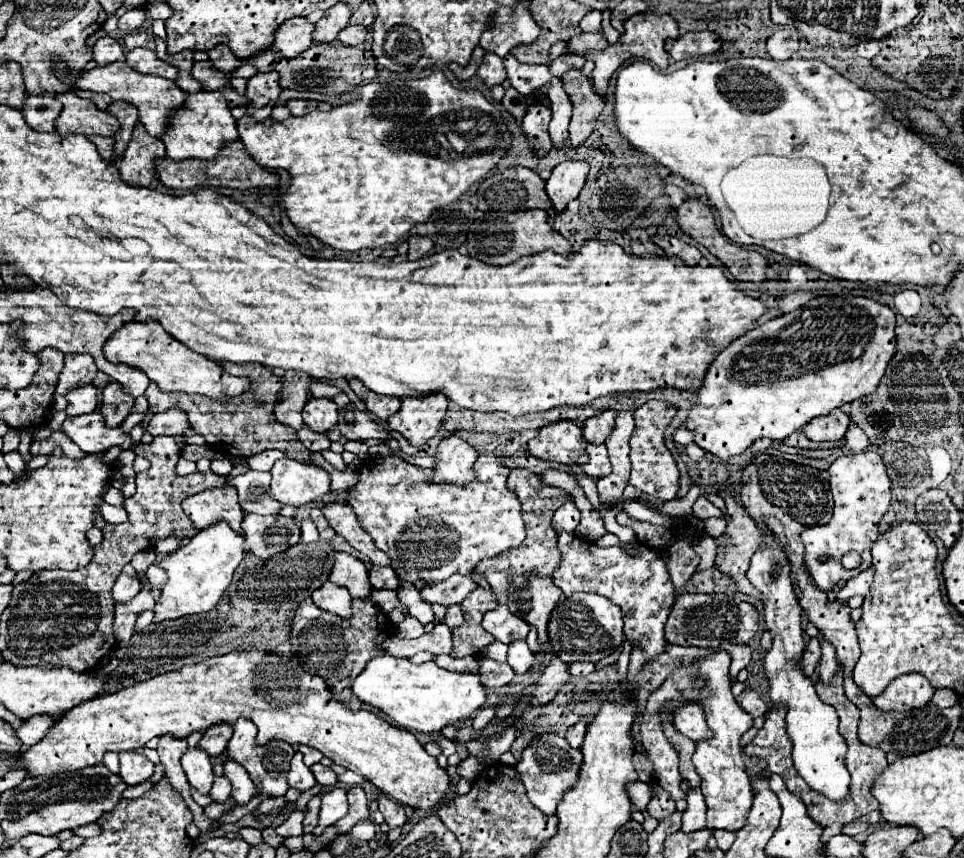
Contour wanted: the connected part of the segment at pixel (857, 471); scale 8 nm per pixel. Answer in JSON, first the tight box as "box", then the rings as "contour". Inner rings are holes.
{"box":[802,451,890,591],"contour":[[[864,451],[856,455],[838,457],[830,469],[830,485],[834,497],[834,515],[832,521],[824,527],[810,527],[802,533],[802,543],[806,547],[806,567],[814,577],[814,583],[822,591],[830,591],[838,581],[848,581],[856,577],[860,571],[868,569],[872,563],[872,543],[878,539],[878,521],[890,507],[890,481],[886,475],[886,467],[882,457],[874,451]],[[848,551],[858,551],[862,555],[862,565],[854,571],[842,567],[842,557]],[[828,555],[826,563],[820,563],[818,557]]]}

